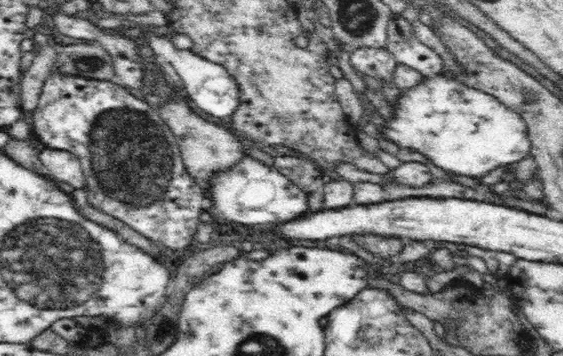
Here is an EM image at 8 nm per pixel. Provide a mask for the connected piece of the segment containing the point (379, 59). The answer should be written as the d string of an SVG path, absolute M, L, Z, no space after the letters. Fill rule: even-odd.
M357 47L351 49L351 55L347 57L349 65L353 69L363 71L365 75L371 75L379 83L393 83L393 71L395 71L395 57L383 49L383 47Z

